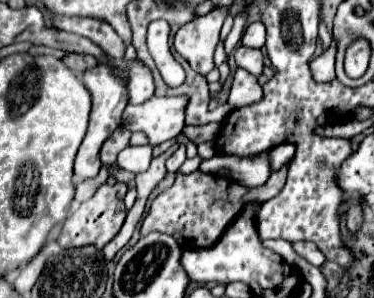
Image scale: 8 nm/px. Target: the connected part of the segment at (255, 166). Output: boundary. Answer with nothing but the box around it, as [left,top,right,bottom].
[201,151,271,187]

